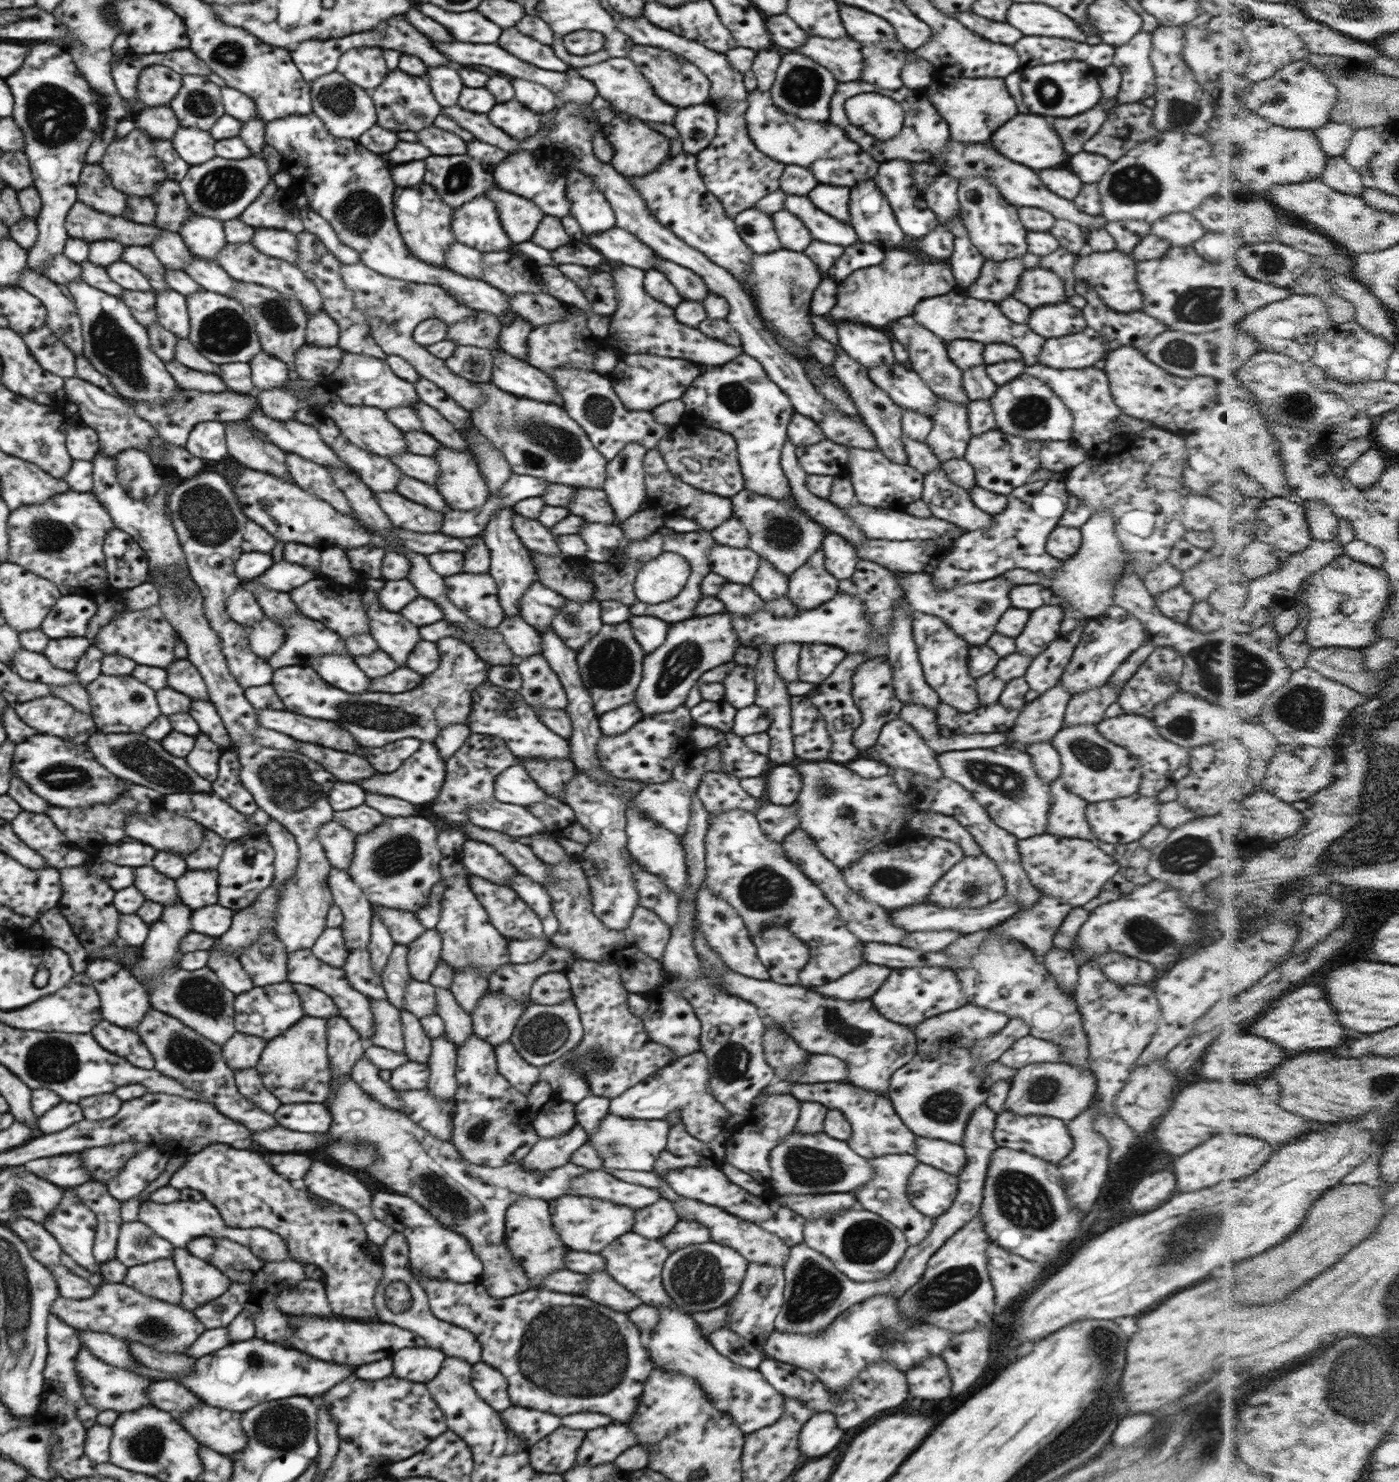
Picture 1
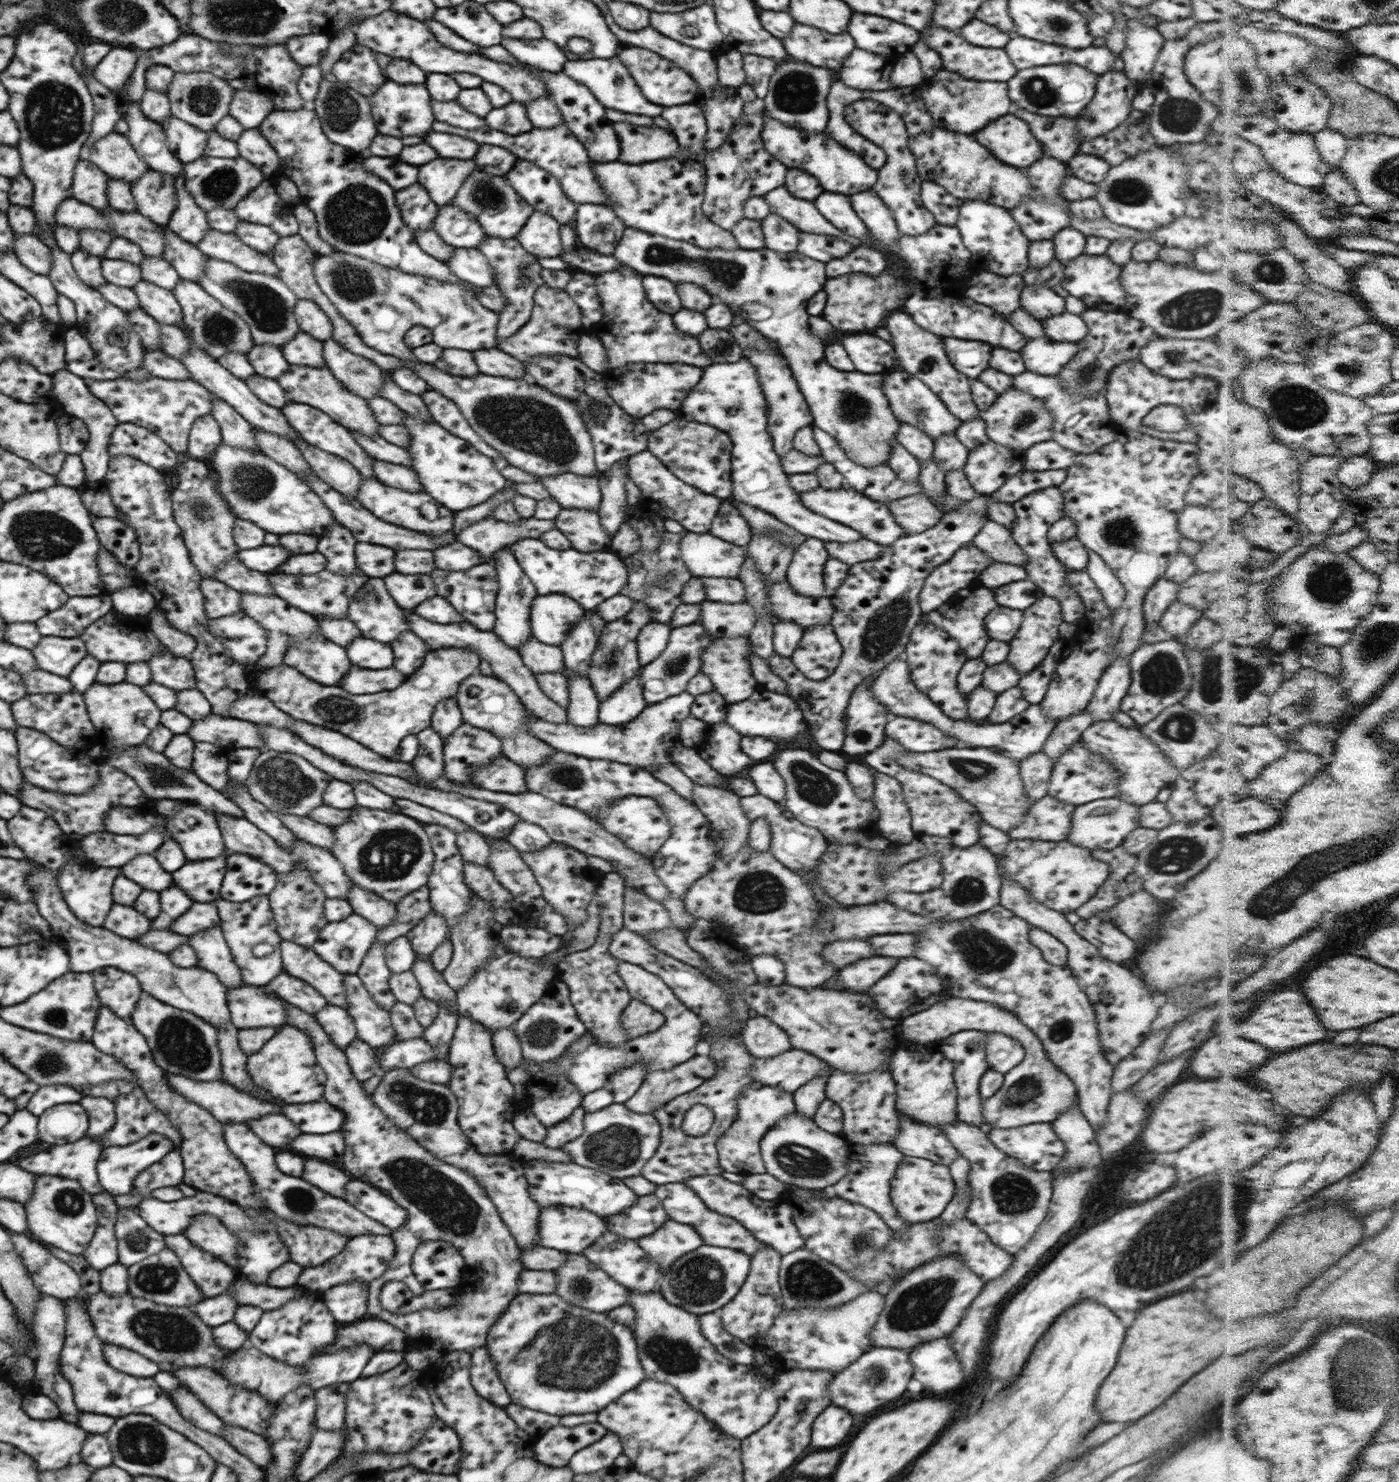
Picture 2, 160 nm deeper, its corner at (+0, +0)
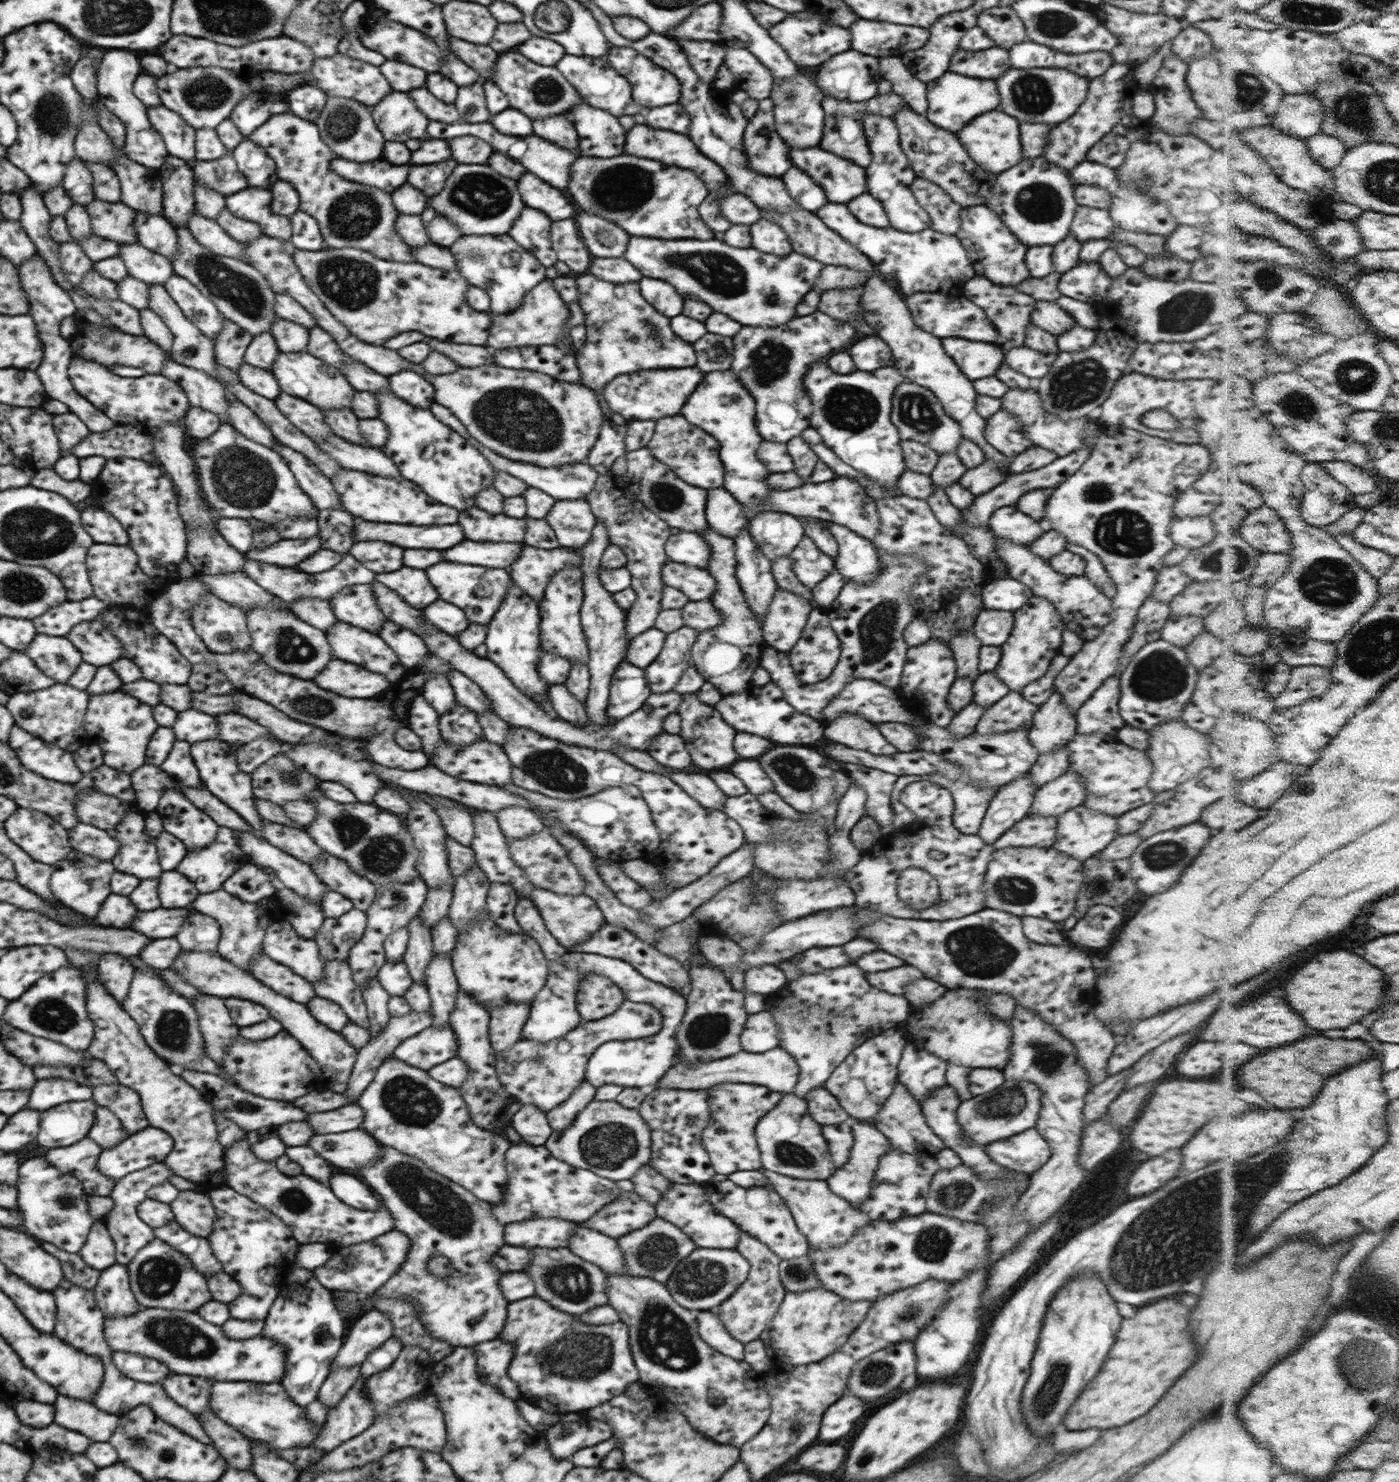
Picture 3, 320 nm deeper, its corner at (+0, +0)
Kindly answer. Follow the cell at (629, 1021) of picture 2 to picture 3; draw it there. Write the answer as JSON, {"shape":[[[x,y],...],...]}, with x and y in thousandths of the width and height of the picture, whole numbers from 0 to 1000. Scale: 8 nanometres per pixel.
{"shape":[[[446,675],[440,683],[436,686],[427,689],[417,689],[413,690],[412,694],[407,695],[402,701],[395,702],[393,704],[385,704],[382,702],[372,700],[366,706],[361,709],[354,710],[355,723],[357,728],[357,731],[365,740],[373,744],[382,745],[390,752],[399,748],[403,742],[406,742],[410,737],[412,735],[413,732],[418,728],[418,723],[421,714],[425,712],[427,707],[435,702],[452,702],[453,701],[462,700],[469,698],[473,692],[473,685],[467,679],[457,676]]]}

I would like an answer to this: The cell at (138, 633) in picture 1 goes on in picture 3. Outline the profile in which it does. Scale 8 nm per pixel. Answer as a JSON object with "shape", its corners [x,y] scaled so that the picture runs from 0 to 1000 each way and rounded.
{"shape":[[[69,418],[54,421],[46,430],[56,438],[59,447],[69,451],[79,449],[89,443],[86,432]]]}

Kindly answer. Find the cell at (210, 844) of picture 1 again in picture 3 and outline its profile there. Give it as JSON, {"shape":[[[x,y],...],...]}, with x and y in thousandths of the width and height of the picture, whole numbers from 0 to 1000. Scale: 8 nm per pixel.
{"shape":[[[119,531],[110,547],[116,553],[117,560],[127,564],[133,570],[134,574],[146,572],[154,567],[157,556],[136,541],[129,532]]]}

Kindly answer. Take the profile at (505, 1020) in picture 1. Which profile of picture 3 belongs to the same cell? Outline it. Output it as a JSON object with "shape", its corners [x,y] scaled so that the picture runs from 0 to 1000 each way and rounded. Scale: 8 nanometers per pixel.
{"shape":[[[345,619],[341,623],[335,624],[334,627],[327,632],[327,636],[322,642],[322,647],[324,649],[324,655],[328,667],[339,672],[349,683],[362,677],[380,676],[392,658],[392,648],[383,634],[377,630],[366,630],[358,627],[352,621],[352,619]]]}

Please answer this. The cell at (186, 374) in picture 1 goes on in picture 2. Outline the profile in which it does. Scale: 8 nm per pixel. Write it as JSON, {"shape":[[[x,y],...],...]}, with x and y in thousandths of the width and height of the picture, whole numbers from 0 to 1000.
{"shape":[[[104,235],[102,240],[102,248],[107,250],[109,254],[120,256],[136,256],[133,248],[124,241],[120,240],[116,235]]]}

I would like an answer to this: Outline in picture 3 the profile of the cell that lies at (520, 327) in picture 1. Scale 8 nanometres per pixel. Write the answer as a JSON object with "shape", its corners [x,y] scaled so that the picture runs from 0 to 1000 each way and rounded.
{"shape":[[[362,158],[329,159],[321,168],[328,185],[336,192],[346,196],[351,202],[350,209],[358,213],[369,209],[376,198],[391,189],[391,181]]]}

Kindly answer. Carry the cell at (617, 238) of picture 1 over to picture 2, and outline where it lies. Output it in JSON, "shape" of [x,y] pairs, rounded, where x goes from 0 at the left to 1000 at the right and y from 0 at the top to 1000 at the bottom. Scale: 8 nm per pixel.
{"shape":[[[447,153],[445,161],[440,165],[438,171],[447,180],[457,185],[477,188],[479,190],[495,190],[505,198],[523,208],[525,212],[530,212],[538,221],[543,223],[561,240],[572,265],[575,267],[581,281],[581,288],[591,291],[598,297],[608,310],[619,316],[634,313],[638,305],[638,299],[643,289],[643,284],[635,273],[631,264],[633,252],[618,252],[612,250],[601,250],[591,245],[590,242],[590,232],[588,231],[578,221],[578,211],[576,209],[579,201],[589,194],[591,190],[590,179],[586,177],[575,173],[570,169],[568,170],[553,170],[550,167],[543,169],[518,169],[505,168],[497,165],[478,161],[472,159],[463,158],[452,154]]]}

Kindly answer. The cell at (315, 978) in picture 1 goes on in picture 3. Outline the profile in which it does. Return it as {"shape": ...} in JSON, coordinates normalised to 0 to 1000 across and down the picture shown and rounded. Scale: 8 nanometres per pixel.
{"shape":[[[202,619],[194,621],[187,634],[188,642],[222,663],[231,659],[232,646],[224,634],[217,634]]]}

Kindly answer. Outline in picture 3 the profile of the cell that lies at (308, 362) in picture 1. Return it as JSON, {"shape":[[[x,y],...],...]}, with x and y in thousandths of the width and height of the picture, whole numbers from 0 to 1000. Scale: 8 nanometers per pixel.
{"shape":[[[197,214],[193,223],[198,231],[200,238],[216,238],[219,236],[221,224],[214,219]]]}

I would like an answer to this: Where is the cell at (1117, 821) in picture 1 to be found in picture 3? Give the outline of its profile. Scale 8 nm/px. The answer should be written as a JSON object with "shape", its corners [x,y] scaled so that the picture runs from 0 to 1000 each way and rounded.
{"shape":[[[774,543],[766,545],[756,551],[756,561],[751,572],[769,580],[778,580],[799,564],[798,552],[779,547]]]}

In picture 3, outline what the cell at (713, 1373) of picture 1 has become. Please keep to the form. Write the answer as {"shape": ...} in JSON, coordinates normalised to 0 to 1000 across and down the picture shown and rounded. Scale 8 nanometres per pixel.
{"shape":[[[432,860],[432,871],[436,881],[442,886],[442,891],[450,895],[450,908],[453,920],[457,924],[457,934],[467,938],[470,935],[486,937],[490,942],[497,941],[496,951],[487,953],[495,963],[509,972],[529,977],[545,965],[552,953],[551,941],[548,938],[548,926],[538,923],[532,917],[526,918],[510,911],[499,900],[498,885],[486,881],[477,868],[466,862],[452,860]]]}

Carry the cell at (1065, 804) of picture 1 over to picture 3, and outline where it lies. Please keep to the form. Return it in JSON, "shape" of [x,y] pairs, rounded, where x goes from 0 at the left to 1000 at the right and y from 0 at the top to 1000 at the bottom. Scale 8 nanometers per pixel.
{"shape":[[[733,551],[710,570],[711,574],[722,572],[751,572],[756,561],[754,551]]]}

